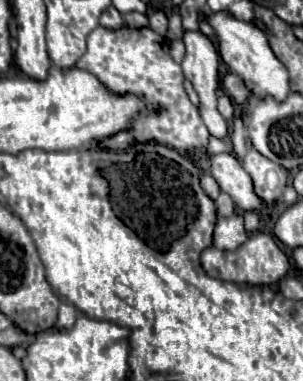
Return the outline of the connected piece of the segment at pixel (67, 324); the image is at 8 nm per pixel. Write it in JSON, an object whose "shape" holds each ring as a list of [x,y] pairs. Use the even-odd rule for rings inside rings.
{"shape":[[[62,303],[60,305],[60,311],[58,311],[58,321],[56,321],[56,327],[58,329],[70,329],[74,325],[78,317],[78,311],[70,305],[70,303]]]}

